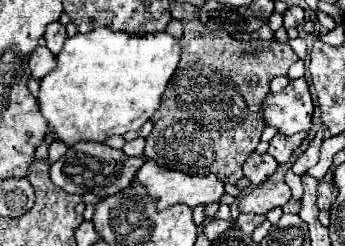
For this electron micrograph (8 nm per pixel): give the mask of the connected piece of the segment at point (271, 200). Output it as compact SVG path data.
M265 181L251 189L241 201L239 201L239 211L241 213L259 213L265 215L267 211L275 207L283 207L291 199L291 189L281 181L281 183L271 183Z

